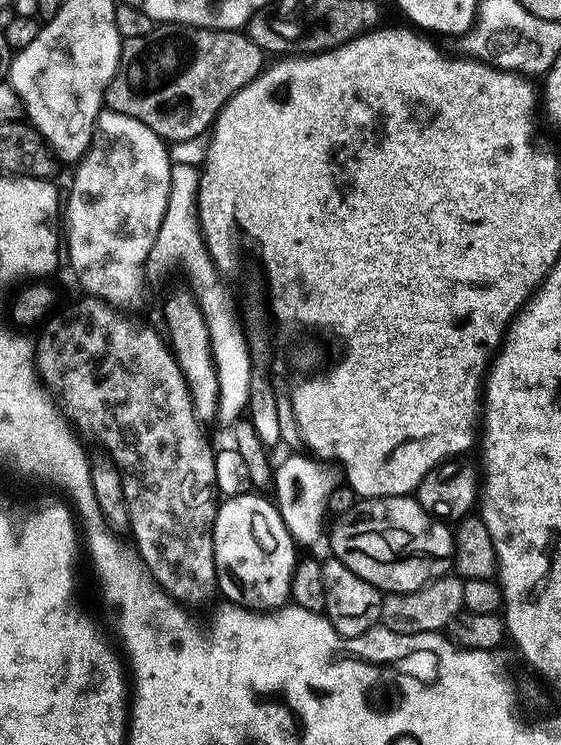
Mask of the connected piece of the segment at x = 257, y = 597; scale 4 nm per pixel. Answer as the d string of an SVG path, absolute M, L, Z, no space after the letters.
M249 494L225 499L216 509L214 522L215 587L224 595L225 601L249 610L283 608L289 603L292 595L292 575L298 559L298 545L286 530L275 503L271 499L263 500L260 496L263 495Z

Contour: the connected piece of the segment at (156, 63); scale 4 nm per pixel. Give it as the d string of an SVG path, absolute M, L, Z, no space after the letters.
M156 26L153 27L152 33L142 38L130 38L124 40L120 45L120 61L116 67L114 78L108 84L108 88L104 91L104 103L107 111L117 112L118 114L126 114L130 118L138 118L138 122L142 122L146 126L150 126L150 130L154 130L154 134L158 134L160 139L165 142L173 142L172 140L192 140L195 136L200 136L209 131L212 125L216 123L216 116L220 113L224 103L228 101L240 88L246 87L255 76L259 76L266 67L266 53L251 41L249 36L240 30L225 30L223 28L193 28L191 26Z

